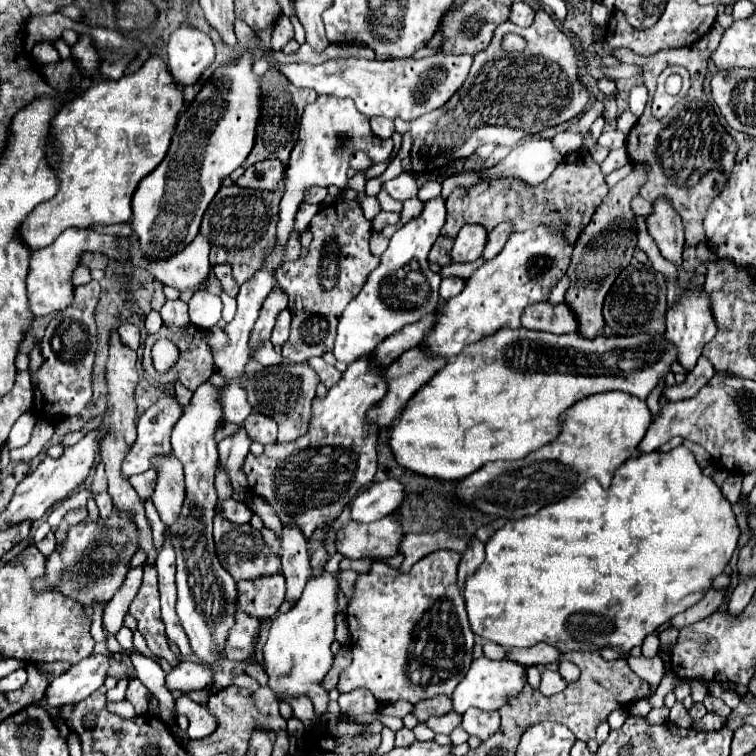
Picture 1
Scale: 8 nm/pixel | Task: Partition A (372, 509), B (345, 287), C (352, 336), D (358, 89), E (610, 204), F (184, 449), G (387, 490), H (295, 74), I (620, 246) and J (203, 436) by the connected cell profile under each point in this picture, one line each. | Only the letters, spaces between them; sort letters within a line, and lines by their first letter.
A G
B
C
D H
E I
F J

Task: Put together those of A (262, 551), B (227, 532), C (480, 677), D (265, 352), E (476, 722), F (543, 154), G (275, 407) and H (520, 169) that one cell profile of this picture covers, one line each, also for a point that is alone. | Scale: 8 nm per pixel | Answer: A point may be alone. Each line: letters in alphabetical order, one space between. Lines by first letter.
A B
C
D
E
F H
G

